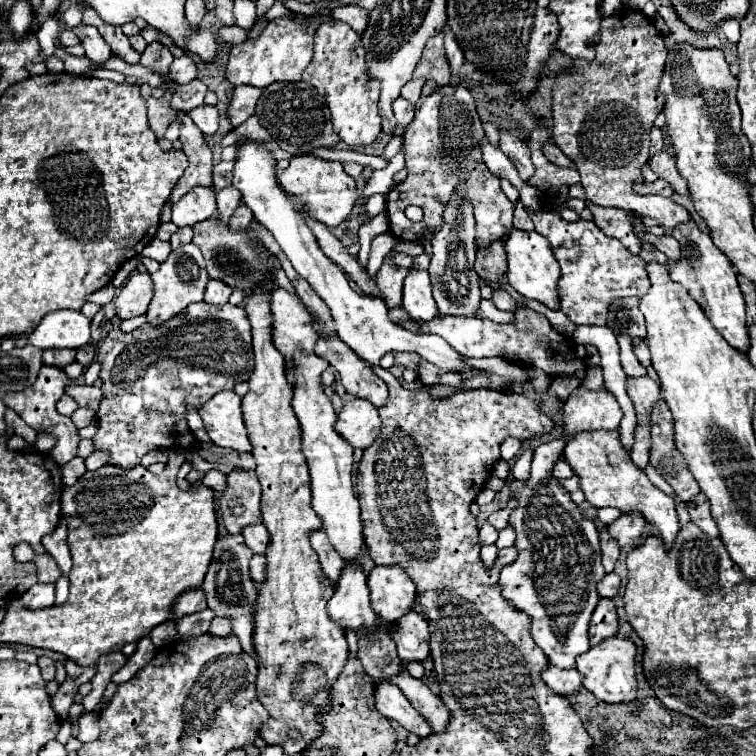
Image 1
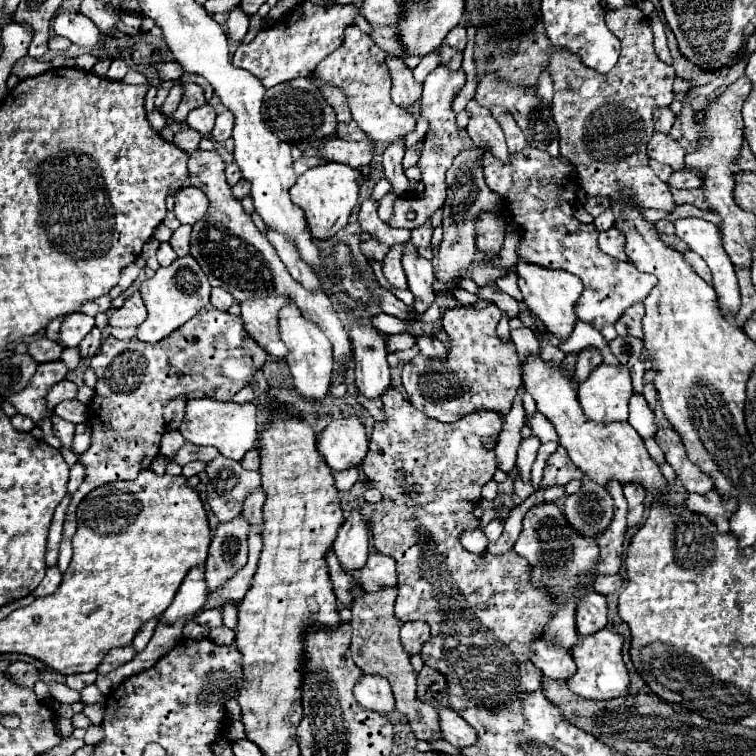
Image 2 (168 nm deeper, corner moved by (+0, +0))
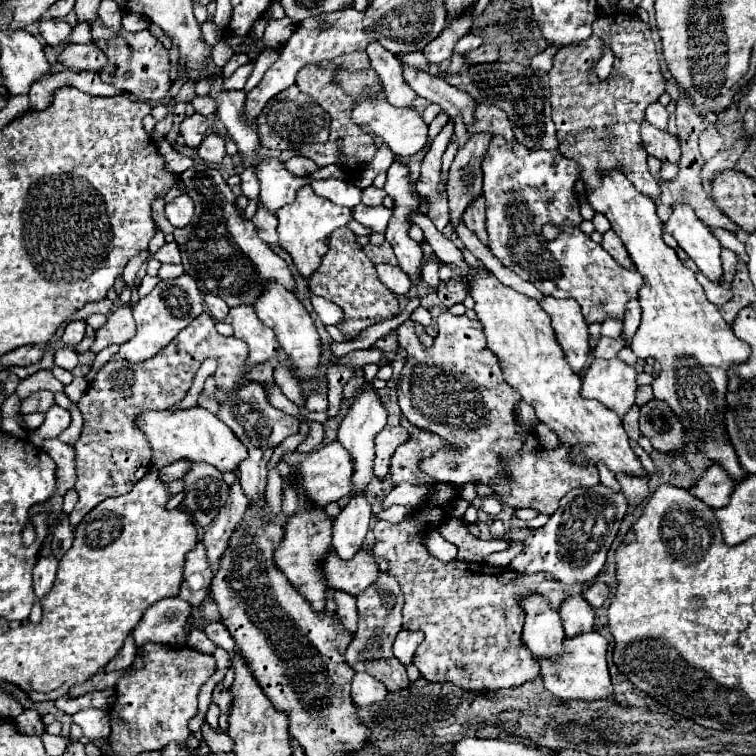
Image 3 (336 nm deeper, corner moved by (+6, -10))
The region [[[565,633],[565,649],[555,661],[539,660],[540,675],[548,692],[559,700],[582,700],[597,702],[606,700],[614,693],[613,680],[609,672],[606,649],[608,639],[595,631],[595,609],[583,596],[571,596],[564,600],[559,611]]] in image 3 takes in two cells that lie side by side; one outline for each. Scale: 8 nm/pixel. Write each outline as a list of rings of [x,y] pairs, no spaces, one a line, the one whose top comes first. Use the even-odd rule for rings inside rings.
[[[581,595],[564,600],[559,615],[567,638],[595,631],[595,609]]]
[[[597,631],[586,632],[572,638],[566,637],[564,652],[558,659],[539,660],[541,668],[539,677],[543,679],[546,690],[559,700],[597,702],[612,696],[614,688],[606,658],[609,643],[607,640],[607,637]]]

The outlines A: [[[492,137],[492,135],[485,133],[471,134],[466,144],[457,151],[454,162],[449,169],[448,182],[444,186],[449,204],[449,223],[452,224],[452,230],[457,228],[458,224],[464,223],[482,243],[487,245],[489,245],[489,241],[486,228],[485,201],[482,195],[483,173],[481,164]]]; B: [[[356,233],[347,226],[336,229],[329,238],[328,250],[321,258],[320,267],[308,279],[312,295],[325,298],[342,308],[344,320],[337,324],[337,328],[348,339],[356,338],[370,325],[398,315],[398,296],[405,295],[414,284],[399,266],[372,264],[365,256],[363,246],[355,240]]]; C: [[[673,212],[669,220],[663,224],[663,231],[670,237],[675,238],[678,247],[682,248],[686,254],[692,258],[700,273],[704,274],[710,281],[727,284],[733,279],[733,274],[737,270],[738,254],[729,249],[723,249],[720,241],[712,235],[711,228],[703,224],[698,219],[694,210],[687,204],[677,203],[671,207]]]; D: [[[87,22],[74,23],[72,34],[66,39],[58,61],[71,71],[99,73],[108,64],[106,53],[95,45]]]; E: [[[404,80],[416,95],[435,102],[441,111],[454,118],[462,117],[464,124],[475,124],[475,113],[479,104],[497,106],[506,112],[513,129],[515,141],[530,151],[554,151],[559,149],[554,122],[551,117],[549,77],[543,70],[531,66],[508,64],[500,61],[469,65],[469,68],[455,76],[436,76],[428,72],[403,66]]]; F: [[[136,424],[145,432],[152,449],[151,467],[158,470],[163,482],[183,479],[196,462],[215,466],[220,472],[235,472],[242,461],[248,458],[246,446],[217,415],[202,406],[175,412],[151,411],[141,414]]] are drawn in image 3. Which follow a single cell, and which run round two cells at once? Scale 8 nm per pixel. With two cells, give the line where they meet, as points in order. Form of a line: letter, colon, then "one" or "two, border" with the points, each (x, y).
A: two, border (482, 197), (480, 196), (465, 210), (461, 216), (463, 222)
B: two, border (375, 265), (377, 278), (397, 297)
C: two, border (722, 248), (720, 259), (722, 262), (722, 280), (724, 282)
D: two, border (94, 43), (71, 42), (65, 45)
E: two, border (444, 79), (459, 89), (466, 91), (478, 104)
F: two, border (192, 463), (188, 459), (181, 458), (168, 463), (158, 471)

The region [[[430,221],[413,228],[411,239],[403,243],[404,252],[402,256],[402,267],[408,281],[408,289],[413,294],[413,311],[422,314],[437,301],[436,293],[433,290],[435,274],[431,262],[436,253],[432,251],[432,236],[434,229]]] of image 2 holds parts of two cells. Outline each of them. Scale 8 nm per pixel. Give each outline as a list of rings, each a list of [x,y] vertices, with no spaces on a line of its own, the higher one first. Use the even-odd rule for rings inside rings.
[[[427,221],[427,223],[419,226],[419,228],[413,228],[413,230],[411,230],[411,239],[420,255],[432,261],[436,253],[432,251],[432,233],[434,229],[432,229],[430,225],[430,221]]]
[[[412,239],[402,243],[404,252],[401,262],[408,281],[407,288],[416,298],[412,310],[422,314],[437,301],[432,287],[436,278],[433,263],[420,255]]]

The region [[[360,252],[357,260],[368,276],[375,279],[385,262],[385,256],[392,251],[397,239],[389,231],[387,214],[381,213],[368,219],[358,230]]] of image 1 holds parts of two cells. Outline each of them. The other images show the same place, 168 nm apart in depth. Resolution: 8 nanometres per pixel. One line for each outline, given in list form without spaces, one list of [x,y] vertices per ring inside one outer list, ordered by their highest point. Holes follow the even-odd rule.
[[[385,213],[378,214],[360,225],[358,230],[360,252],[358,252],[357,260],[361,267],[365,268],[369,262],[372,239],[387,231],[389,231],[389,221]]]
[[[390,231],[379,234],[372,239],[369,262],[365,267],[371,279],[375,279],[382,264],[385,262],[385,256],[392,251],[396,243],[397,239]]]

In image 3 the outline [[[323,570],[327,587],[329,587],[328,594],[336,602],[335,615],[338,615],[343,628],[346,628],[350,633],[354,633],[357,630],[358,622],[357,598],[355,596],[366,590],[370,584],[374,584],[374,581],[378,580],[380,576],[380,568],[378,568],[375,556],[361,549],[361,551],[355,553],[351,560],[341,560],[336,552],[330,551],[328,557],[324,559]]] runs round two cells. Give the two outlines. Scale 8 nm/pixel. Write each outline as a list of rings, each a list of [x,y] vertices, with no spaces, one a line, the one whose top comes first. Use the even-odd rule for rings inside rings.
[[[364,549],[351,560],[341,560],[336,552],[330,551],[324,559],[323,570],[329,589],[342,590],[351,596],[358,596],[380,576],[375,556]]]
[[[329,589],[328,594],[336,602],[337,610],[335,615],[338,615],[338,619],[340,619],[343,628],[346,628],[350,633],[354,633],[357,630],[358,622],[357,598],[347,592],[336,589]]]

